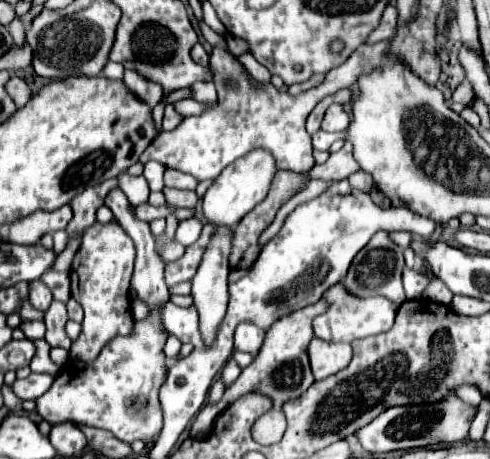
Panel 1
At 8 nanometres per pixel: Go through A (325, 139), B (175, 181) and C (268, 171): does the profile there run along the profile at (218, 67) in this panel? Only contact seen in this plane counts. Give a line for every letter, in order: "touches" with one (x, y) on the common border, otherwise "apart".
A: touches (311, 142)
B: touches (185, 173)
C: touches (244, 155)

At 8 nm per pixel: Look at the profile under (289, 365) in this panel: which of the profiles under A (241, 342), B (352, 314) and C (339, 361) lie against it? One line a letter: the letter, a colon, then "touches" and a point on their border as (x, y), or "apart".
A: touches (262, 343)
B: touches (316, 315)
C: touches (308, 359)

